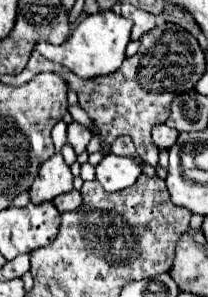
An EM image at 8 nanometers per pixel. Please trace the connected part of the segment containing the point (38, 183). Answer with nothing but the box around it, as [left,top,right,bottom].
[28,154,72,204]

